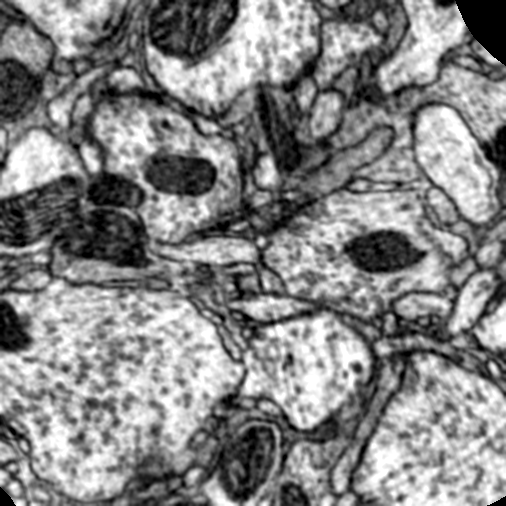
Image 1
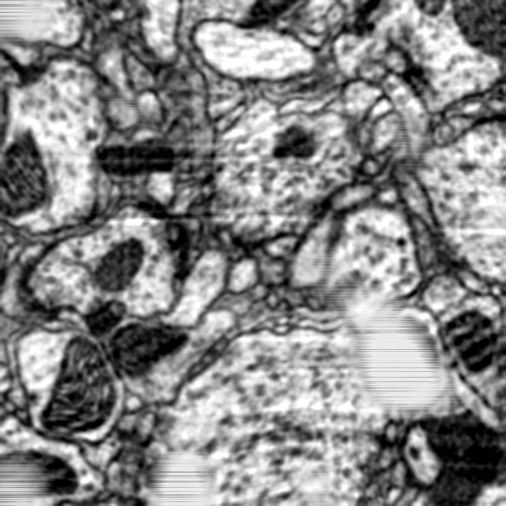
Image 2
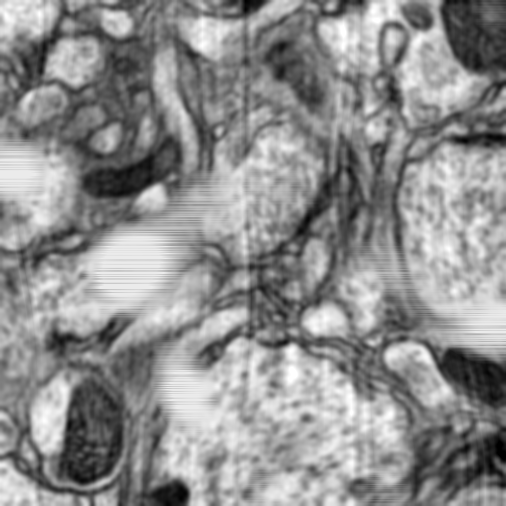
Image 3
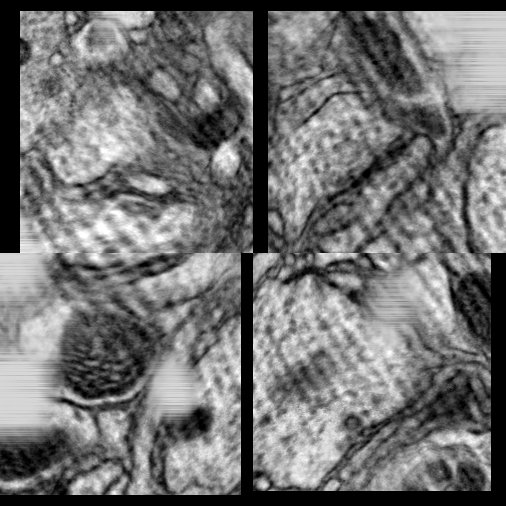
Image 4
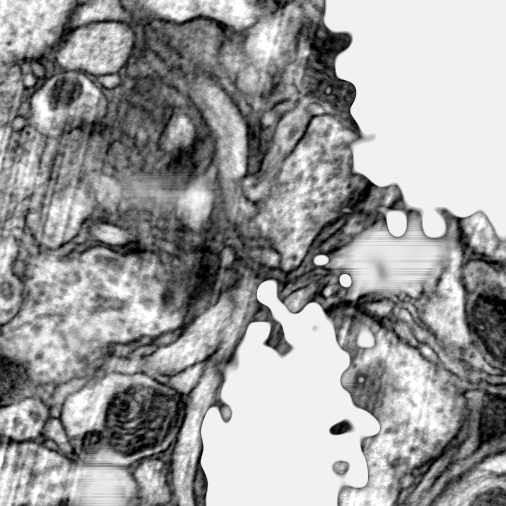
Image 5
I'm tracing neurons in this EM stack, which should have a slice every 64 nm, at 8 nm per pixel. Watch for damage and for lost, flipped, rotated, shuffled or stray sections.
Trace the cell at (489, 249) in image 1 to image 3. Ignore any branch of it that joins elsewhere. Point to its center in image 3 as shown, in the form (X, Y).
(365, 87)

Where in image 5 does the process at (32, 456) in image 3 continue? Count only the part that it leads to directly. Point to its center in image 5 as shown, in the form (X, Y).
(53, 430)

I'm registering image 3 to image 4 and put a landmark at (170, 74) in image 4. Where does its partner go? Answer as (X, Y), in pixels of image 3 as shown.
(112, 129)

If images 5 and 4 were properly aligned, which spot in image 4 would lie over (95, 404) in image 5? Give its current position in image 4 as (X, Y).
(51, 333)

